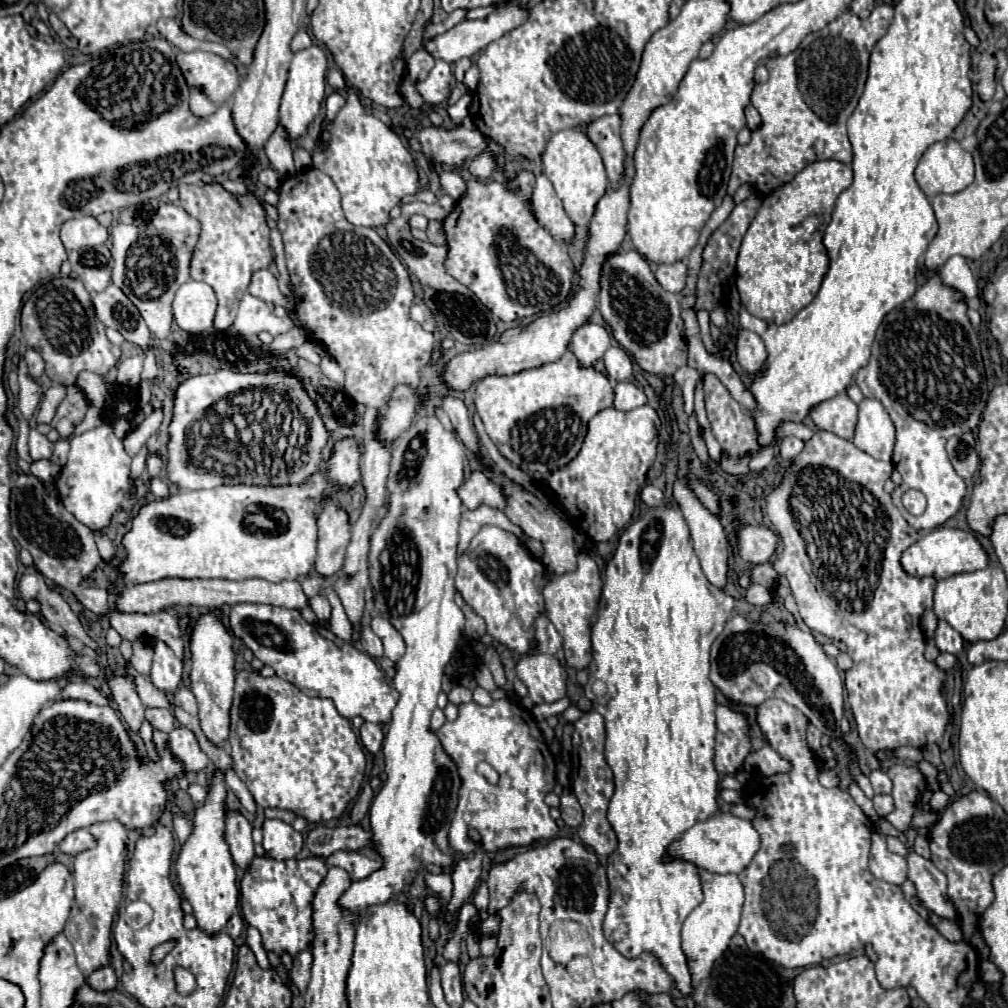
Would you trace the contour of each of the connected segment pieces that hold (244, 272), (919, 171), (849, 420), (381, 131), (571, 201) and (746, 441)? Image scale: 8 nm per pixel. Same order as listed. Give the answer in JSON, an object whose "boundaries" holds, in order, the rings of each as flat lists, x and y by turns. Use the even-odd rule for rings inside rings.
{"boundaries":[[[218,181,202,187,180,185,178,189,182,209,202,225,190,263,190,277,208,283,216,291,218,311,214,327,226,329,236,317,238,301,246,293,254,269,266,269,274,259,270,245,270,227,266,223,266,209,252,191,234,195,226,191]],[[946,139,946,141,934,143,922,155,922,159,920,159,914,175,916,175,916,181,922,187,922,191,928,195,928,199,932,199,938,193,958,193,958,191,966,189,974,181,972,153,964,151,960,147,960,143,954,141,954,139]],[[846,393,822,401,810,411,810,417,818,429,830,431,848,441,854,437,856,415,858,415,858,405]],[[337,68,327,71,327,83,346,90,346,105,338,111,336,119,324,123,312,155,312,165,328,173,342,195,342,209,352,225,380,227,390,221,390,209,400,205,404,195,414,195,420,189,420,177,416,163,402,143,402,139,380,119,364,113,357,91,345,85,342,72],[324,129,332,131,328,147,320,143]],[[580,129,558,131,548,141,546,151,542,153,542,165,544,165,544,175,552,181,574,225,588,225,590,219,594,217,598,201,606,195,608,189,608,177,606,177,602,157,596,145,590,141,590,137]],[[710,373,704,375,702,383,704,383,704,401,706,401,706,413,712,427,712,435,716,437,724,453,730,457,742,457,742,455,760,451,754,417,738,405,738,401,730,395,730,391,722,385,722,381,716,375,710,375]]]}

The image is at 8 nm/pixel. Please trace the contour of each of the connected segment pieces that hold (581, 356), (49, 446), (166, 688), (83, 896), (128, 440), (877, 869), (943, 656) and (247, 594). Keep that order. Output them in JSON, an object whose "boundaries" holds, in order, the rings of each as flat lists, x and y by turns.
{"boundaries":[[[584,323,572,335,572,349,580,365,594,365,608,345,612,343,612,333,598,323]],[[30,427,28,445,30,445,30,457,32,457,32,459,46,459,46,457,50,457,52,451,54,451,54,443,50,443,50,441,46,439,46,435,38,433,34,427]],[[156,641,154,645,150,681,156,689,160,689,166,695,172,695,182,681,182,659,178,659,172,653,172,649,162,641]],[[120,821,94,823,88,827,88,831,96,839,96,847,76,855,76,863,74,863,76,899,72,905,70,919,66,921,64,927,64,935,74,945,78,967,84,975,110,963,110,953,108,953,110,927,112,927,114,911,122,899,122,877,124,877,126,841,128,841,128,829]],[[154,409,140,425,136,425,136,427,124,437,124,449,128,451,130,457,134,457,134,455,140,451,140,447,142,447,142,445,148,441,148,437,160,427,160,423,162,423,162,411]],[[874,829,870,849,870,871,888,883,902,885,906,881,906,857,890,853,886,847,886,835]],[[940,653,934,663,936,663,938,669,942,669,944,673,950,673,950,671,954,669,954,665,956,665,956,657,950,655,950,653]],[[160,579,142,585,124,587,116,599,116,609,122,613,158,613,174,605,196,605,196,607,216,607,216,605,236,605,236,603,264,603,278,605,288,609,308,607,308,597,304,595,298,581,280,581,270,583,264,579,244,579,244,581,226,581,226,579]]]}

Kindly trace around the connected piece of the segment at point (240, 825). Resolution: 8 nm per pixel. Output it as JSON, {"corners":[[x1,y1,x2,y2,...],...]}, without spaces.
{"corners":[[228,811,226,819,226,841,230,845,230,853,234,865,240,871,250,869,250,861,254,859,254,843,252,843,252,825,236,811]]}

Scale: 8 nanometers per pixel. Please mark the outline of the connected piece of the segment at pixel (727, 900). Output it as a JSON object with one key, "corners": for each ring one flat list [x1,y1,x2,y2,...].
{"corners":[[702,871,700,877,702,877,704,901,686,917,686,921,682,925,682,949,690,961,694,989,700,987,702,979,710,973,714,961,726,951,730,939,738,931,742,903,744,903,744,887,740,883,738,875,734,875,734,873,716,875,710,871]]}

